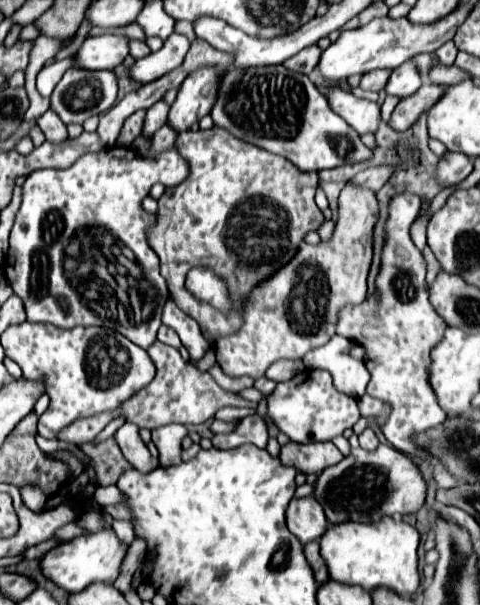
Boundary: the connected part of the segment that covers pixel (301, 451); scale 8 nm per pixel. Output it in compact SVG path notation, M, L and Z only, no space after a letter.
M287 443L285 447L281 447L281 455L279 455L283 465L291 465L297 471L309 475L309 473L321 473L323 469L337 465L343 455L341 451L331 443Z

